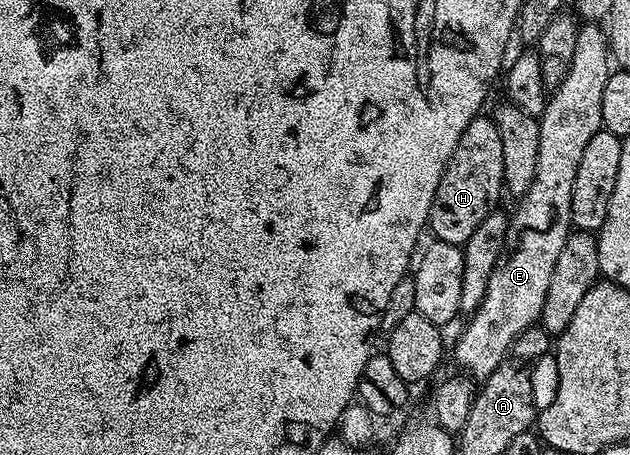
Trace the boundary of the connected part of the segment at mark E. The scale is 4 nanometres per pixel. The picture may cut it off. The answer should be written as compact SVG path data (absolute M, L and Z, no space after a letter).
M587 24L580 29L573 64L569 64L565 80L561 80L556 90L550 91L545 112L539 118L537 172L533 184L518 199L515 215L510 215L507 247L493 268L493 276L489 276L485 300L470 315L468 322L471 323L460 332L455 342L455 362L464 366L468 370L464 371L472 379L488 378L503 363L518 334L525 333L539 322L557 256L561 256L561 248L565 248L565 240L573 232L571 205L577 164L581 164L585 144L603 129L601 96L605 93L605 80L613 73L609 38L599 28Z

